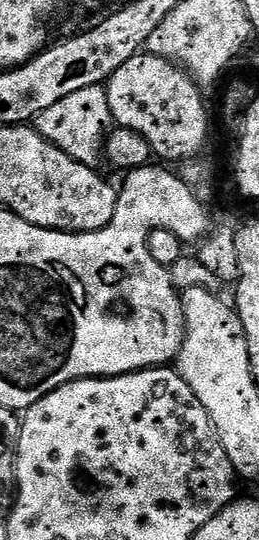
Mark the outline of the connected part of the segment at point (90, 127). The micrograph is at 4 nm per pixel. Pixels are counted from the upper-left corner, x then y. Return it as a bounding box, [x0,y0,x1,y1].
[35,84,113,168]

